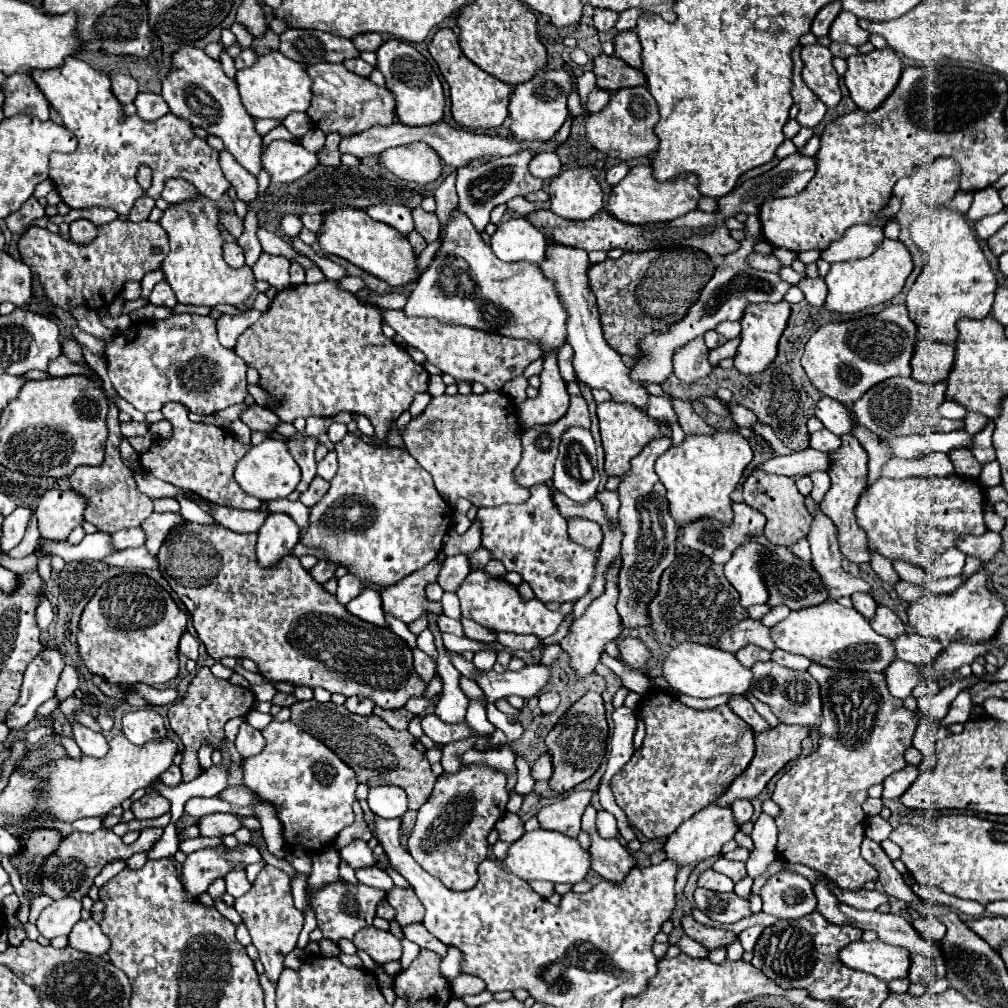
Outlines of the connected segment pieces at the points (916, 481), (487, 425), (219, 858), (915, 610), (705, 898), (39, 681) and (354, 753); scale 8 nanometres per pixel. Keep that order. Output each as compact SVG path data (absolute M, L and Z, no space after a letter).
M960 475L908 477L908 479L880 477L868 491L862 493L856 505L856 515L858 515L858 525L868 533L868 545L872 549L876 549L888 559L904 559L908 563L924 567L924 563L932 563L936 555L940 555L940 551L954 547L958 535L962 533L982 535L986 531L982 519L984 499L986 499L984 489L974 479L960 477Z
M482 393L482 395L440 395L432 397L428 407L412 417L412 421L402 429L402 441L408 453L432 475L434 485L442 499L446 499L452 507L458 499L468 499L476 507L496 507L504 503L524 503L530 495L528 489L516 485L512 471L522 459L520 435L522 427L516 421L514 401L504 393Z
M240 843L238 847L218 845L218 847L208 847L190 853L182 865L182 883L186 887L188 897L196 899L200 893L208 889L208 885L214 879L228 875L228 871L232 869L244 869L246 867L244 863L230 861L228 855L242 853L246 847L248 843Z
M976 571L960 589L950 595L926 595L918 601L908 603L908 627L924 637L938 639L942 647L948 647L952 641L988 641L996 635L1002 617L1006 615L1006 607L1002 599L986 587L984 571Z
M708 889L694 891L696 907L718 923L736 923L742 917L750 915L750 903L740 899L736 893L716 893Z
M44 649L36 655L24 673L20 699L8 711L6 725L10 731L22 731L36 717L36 709L54 697L56 683L64 665L64 657L58 649Z
M316 699L292 703L290 721L296 723L306 733L310 733L312 737L322 739L326 747L330 747L344 763L348 763L356 771L360 783L368 783L370 787L378 785L404 787L404 791L408 793L410 809L414 811L420 809L426 803L428 795L432 793L436 777L426 759L426 747L420 743L420 739L412 737L408 731L394 731L374 715L370 717L352 715L344 705L338 707L332 701L320 703Z

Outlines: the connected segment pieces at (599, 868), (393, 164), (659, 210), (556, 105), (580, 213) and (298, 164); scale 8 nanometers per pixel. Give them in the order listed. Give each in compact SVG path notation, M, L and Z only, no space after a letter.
M590 805L582 815L582 831L592 839L592 869L604 879L620 881L636 865L634 857L618 839L604 839L596 829L596 809Z
M410 143L400 147L390 147L384 153L376 157L378 165L386 167L390 173L404 181L416 181L416 183L432 183L440 171L440 157L436 151L432 151L426 143Z
M638 165L638 167L632 167L630 173L612 189L610 201L608 201L608 211L616 219L620 219L624 223L632 223L632 225L672 221L698 207L698 201L704 197L700 193L698 185L700 185L700 181L696 179L696 175L688 175L688 173L674 177L670 181L658 181L654 177L652 167Z
M562 69L542 71L530 81L514 85L514 91L508 103L508 113L510 113L512 123L508 127L510 135L506 139L510 141L548 141L552 139L568 117L566 97L568 97L570 87L572 87L570 77Z
M586 167L568 169L554 177L548 193L550 211L570 221L590 219L602 209L602 189Z
M272 141L262 151L262 165L268 171L272 183L290 183L314 169L318 159L300 143Z

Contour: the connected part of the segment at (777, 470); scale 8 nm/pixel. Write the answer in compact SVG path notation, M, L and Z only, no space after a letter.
M812 447L794 453L794 455L776 455L760 463L756 469L774 473L774 475L786 475L786 477L802 477L812 471L828 471L828 453L820 453Z

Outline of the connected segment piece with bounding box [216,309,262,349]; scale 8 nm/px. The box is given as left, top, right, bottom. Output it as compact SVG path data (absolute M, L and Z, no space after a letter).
M250 309L244 315L220 315L220 319L216 319L218 325L218 339L224 347L234 349L236 339L240 337L242 331L246 331L250 325L257 321L262 312Z

